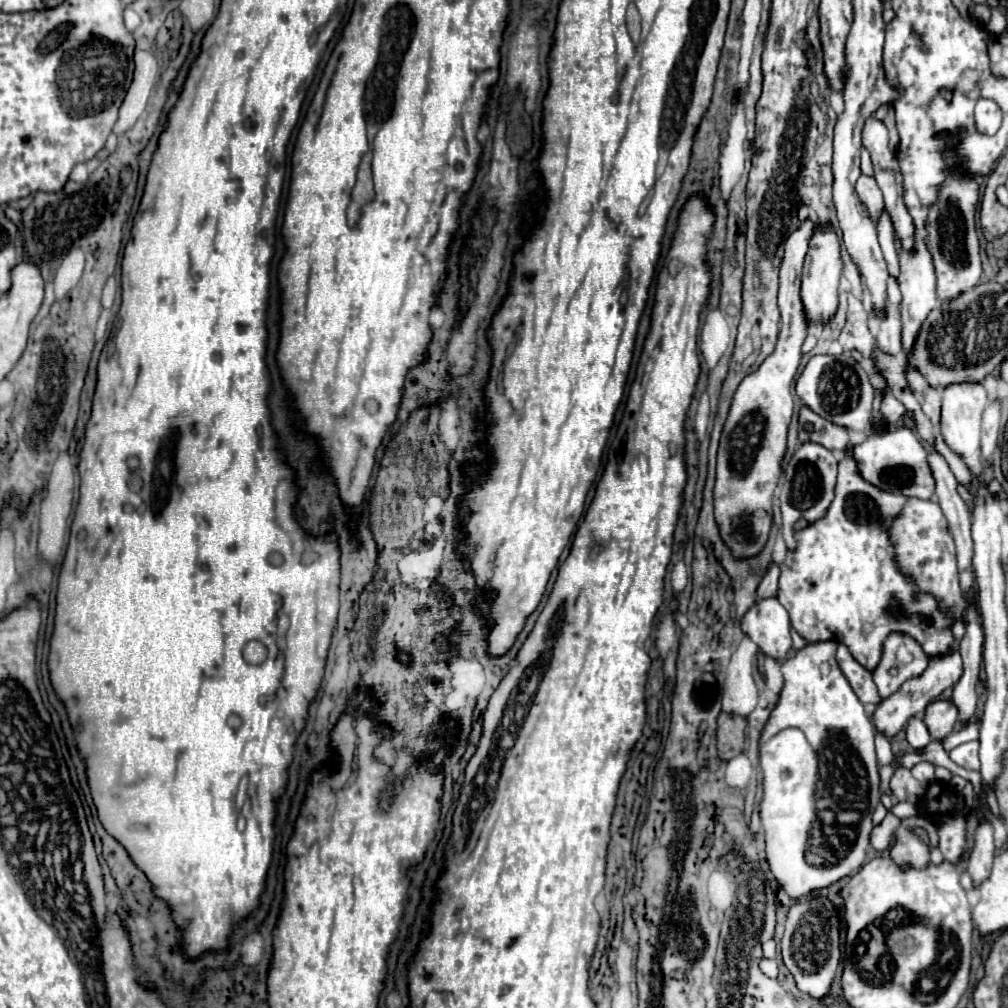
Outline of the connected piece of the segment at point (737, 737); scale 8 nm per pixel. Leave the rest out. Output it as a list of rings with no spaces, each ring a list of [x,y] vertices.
[[[726,712],[718,716],[718,756],[722,760],[730,760],[738,752],[742,752],[744,728],[746,728],[746,720],[738,722],[734,720],[732,714]]]

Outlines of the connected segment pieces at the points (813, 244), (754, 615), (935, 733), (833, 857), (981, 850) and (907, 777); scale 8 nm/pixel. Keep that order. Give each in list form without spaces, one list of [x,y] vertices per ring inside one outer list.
[[[818,226],[810,240],[810,248],[802,270],[802,288],[800,288],[800,300],[802,300],[808,324],[826,324],[836,314],[840,276],[842,276],[840,240],[828,226]]]
[[[776,598],[756,602],[742,616],[742,630],[774,660],[784,660],[792,650],[790,618]]]
[[[946,700],[930,702],[924,712],[924,722],[928,726],[928,732],[936,742],[944,740],[952,732],[956,720],[958,720],[958,708]]]
[[[834,640],[808,642],[784,660],[784,686],[758,740],[764,790],[760,820],[766,838],[768,864],[780,888],[790,898],[802,898],[812,890],[828,888],[854,874],[864,864],[872,832],[872,814],[880,804],[874,728],[834,654]]]
[[[980,820],[976,834],[974,834],[974,850],[968,860],[968,874],[974,882],[974,888],[978,888],[992,870],[994,862],[994,838],[992,838],[992,824],[988,820]]]
[[[896,768],[894,776],[890,780],[892,794],[898,800],[908,800],[908,802],[920,802],[920,798],[926,792],[926,784],[920,784],[908,768]]]

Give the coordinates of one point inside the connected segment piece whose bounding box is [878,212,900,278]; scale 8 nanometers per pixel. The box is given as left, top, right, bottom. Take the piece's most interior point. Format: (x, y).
(885, 235)

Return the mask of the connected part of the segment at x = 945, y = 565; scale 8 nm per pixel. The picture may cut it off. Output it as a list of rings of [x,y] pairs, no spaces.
[[[908,498],[904,508],[888,528],[888,538],[894,546],[894,560],[898,564],[898,570],[916,584],[918,592],[932,594],[942,612],[952,610],[950,614],[954,616],[954,620],[962,620],[962,612],[974,598],[974,590],[964,592],[960,588],[954,540],[948,532],[948,522],[944,520],[940,506],[932,500]]]

